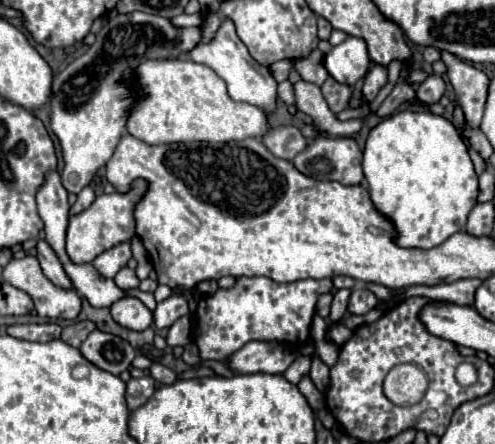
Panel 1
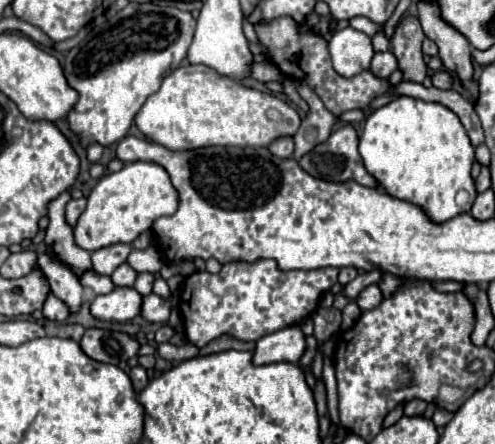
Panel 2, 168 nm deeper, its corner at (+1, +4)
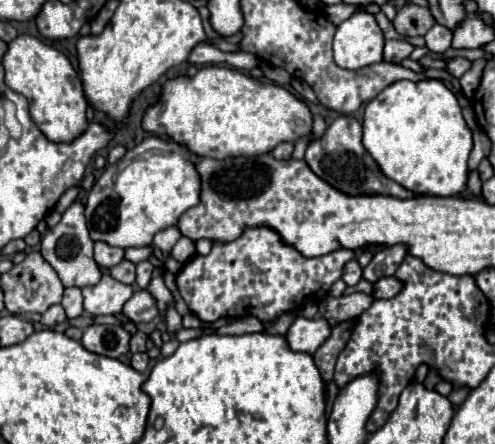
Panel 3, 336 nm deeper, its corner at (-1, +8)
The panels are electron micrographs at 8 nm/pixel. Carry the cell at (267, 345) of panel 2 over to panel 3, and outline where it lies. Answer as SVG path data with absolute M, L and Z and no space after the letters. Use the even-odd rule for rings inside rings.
M317 316L317 318L297 318L289 332L287 332L287 340L291 350L295 352L307 352L313 354L331 334L331 324L327 322L327 318Z

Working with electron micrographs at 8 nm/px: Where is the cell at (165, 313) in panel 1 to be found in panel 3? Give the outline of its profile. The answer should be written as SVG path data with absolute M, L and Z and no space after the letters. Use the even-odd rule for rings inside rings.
M137 290L137 292L133 292L131 300L127 300L127 304L123 306L121 312L135 324L141 324L141 322L149 322L157 316L157 306L155 306L153 296L147 290Z

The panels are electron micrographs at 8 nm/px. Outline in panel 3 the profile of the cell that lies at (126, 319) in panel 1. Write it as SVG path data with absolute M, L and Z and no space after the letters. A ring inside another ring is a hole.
M103 274L95 286L81 288L85 298L85 310L93 316L99 314L119 314L123 304L131 298L133 288L113 280L109 274Z

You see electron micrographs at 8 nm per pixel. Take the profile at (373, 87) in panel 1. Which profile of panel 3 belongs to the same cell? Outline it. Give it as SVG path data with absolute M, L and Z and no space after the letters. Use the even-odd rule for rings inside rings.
M387 40L385 42L385 62L401 62L409 58L409 54L415 50L413 44L407 40Z

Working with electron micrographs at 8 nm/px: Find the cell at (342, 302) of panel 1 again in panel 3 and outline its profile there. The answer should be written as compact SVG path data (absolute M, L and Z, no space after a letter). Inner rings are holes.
M405 244L387 246L385 250L381 250L373 256L373 260L367 264L367 268L363 268L363 278L369 282L377 282L379 278L393 276L405 256L407 256Z

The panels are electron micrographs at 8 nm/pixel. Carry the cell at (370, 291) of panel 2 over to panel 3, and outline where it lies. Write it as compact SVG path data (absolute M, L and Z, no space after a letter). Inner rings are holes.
M389 276L389 278L381 278L375 282L375 292L373 292L373 298L391 298L391 296L397 296L403 288L403 282L395 276Z

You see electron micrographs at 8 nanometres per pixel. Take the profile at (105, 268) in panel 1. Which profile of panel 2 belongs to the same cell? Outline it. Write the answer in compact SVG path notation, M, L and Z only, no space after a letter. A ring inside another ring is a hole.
M113 244L113 246L105 246L105 248L95 250L91 254L95 272L109 276L119 264L123 264L127 260L129 252L131 252L129 244Z

